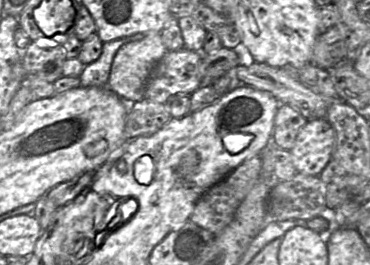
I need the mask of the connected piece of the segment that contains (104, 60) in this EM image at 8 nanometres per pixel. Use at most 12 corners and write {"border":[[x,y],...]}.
{"border":[[137,33],[103,43],[98,59],[85,65],[82,87],[107,87],[119,48],[141,40]]}

